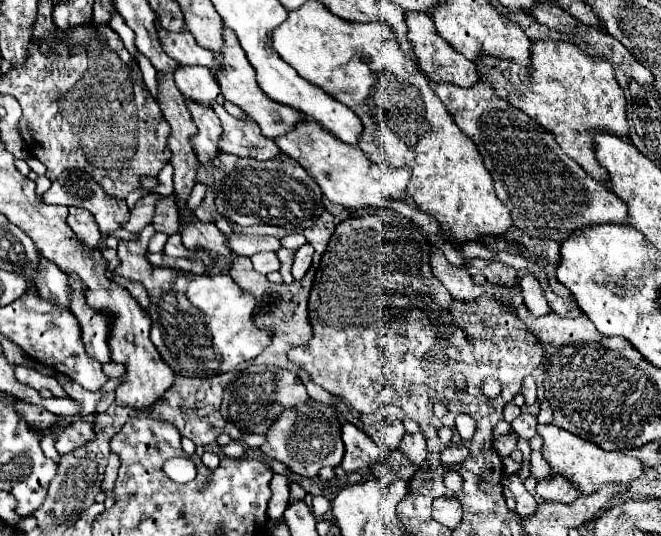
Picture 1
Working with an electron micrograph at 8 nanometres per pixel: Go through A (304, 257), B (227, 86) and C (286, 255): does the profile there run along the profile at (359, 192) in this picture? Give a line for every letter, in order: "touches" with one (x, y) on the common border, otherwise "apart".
A: apart
B: touches (288, 131)
C: apart

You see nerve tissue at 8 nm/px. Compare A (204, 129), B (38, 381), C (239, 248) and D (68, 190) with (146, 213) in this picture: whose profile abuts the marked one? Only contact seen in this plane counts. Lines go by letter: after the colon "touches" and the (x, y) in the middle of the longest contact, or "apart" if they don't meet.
A: apart
B: apart
C: apart
D: touches (128, 218)

